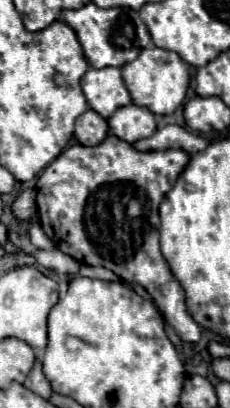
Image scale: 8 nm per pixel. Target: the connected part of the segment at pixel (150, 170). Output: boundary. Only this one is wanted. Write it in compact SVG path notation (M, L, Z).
M110 135L96 147L72 145L36 181L36 207L44 233L78 263L106 267L124 281L142 285L164 311L182 341L196 343L200 325L186 311L184 289L170 273L158 245L158 207L188 163L182 149L138 151Z

